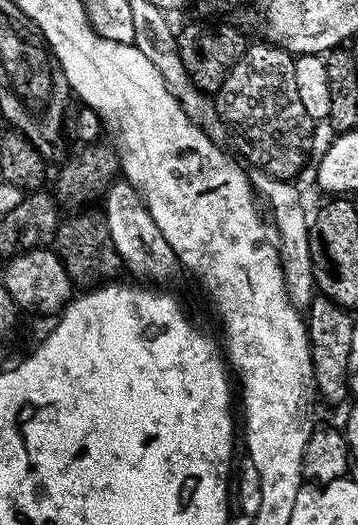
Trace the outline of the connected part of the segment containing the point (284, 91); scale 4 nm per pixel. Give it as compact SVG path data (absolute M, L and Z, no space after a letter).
M250 44L241 61L223 79L215 94L217 113L253 169L263 169L272 177L293 179L309 157L315 119L307 115L307 107L299 100L294 54L278 45L260 44Z

